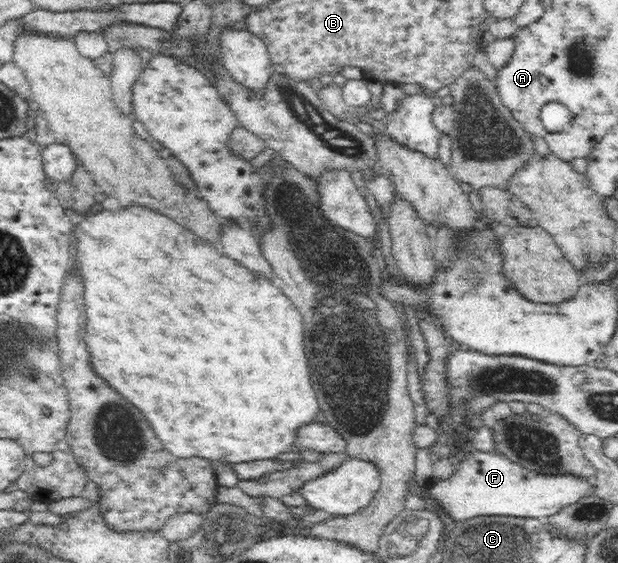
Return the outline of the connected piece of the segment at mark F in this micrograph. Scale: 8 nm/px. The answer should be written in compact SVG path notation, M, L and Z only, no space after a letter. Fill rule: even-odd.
M468 450L464 454L463 460L457 466L457 472L451 476L451 479L437 479L429 483L429 497L435 498L447 516L456 522L465 522L469 518L475 517L504 517L505 514L510 517L537 518L545 520L548 516L557 514L565 506L579 502L585 496L595 496L597 488L596 480L589 477L579 477L577 474L565 472L565 474L541 474L523 468L523 466L508 460L504 455L497 452L479 452Z

